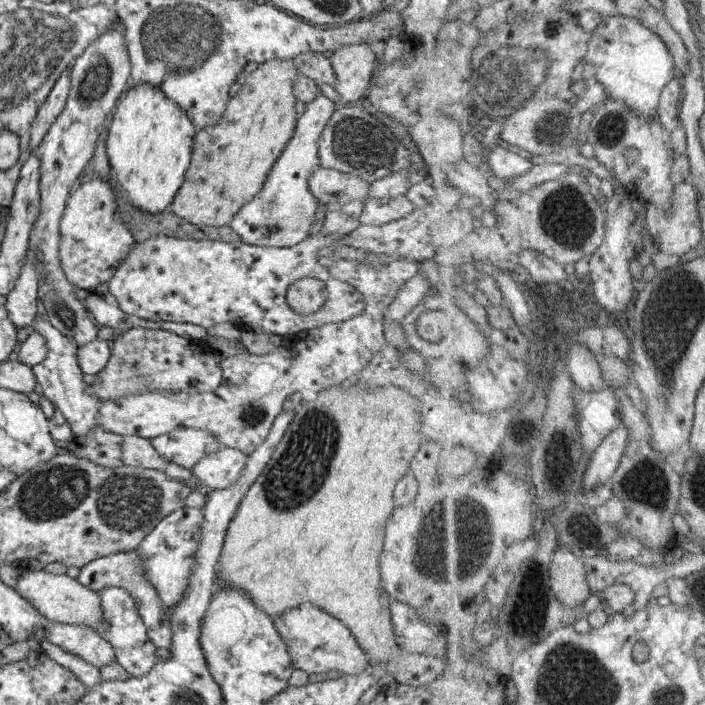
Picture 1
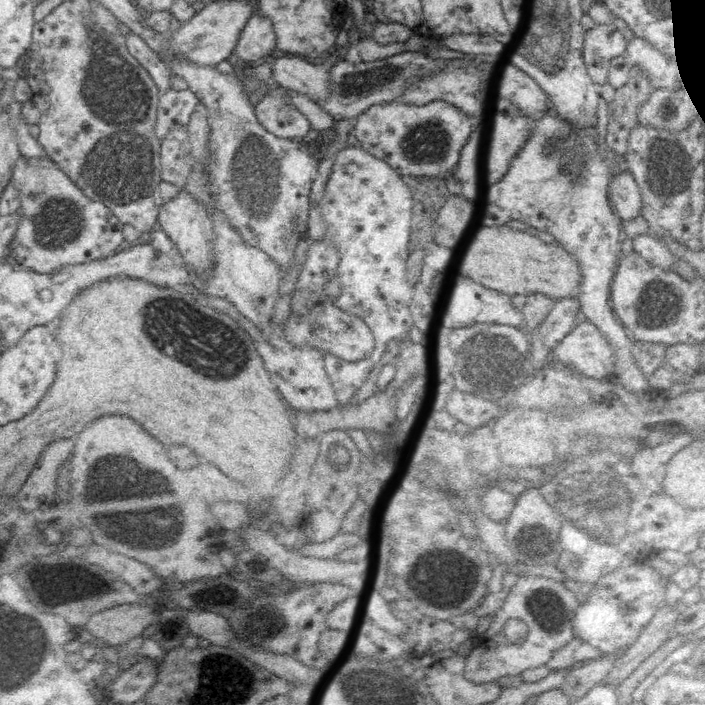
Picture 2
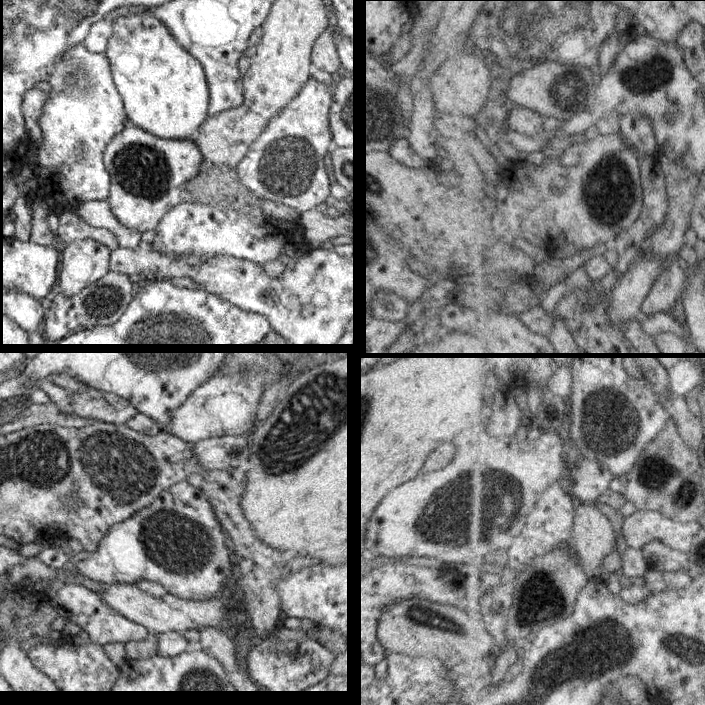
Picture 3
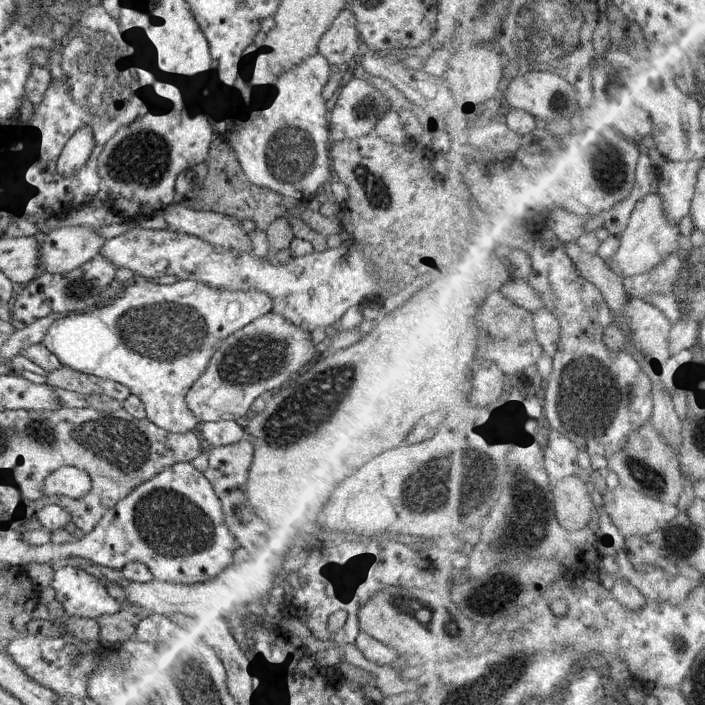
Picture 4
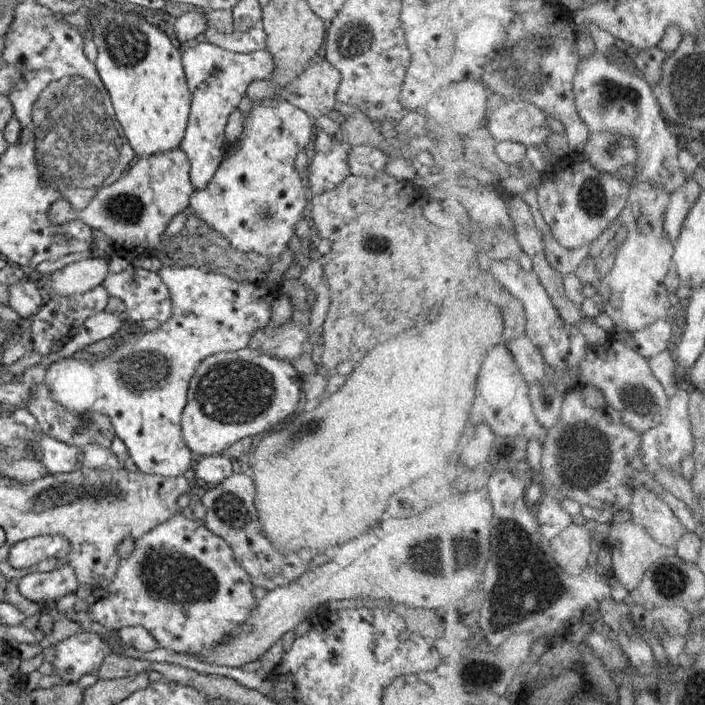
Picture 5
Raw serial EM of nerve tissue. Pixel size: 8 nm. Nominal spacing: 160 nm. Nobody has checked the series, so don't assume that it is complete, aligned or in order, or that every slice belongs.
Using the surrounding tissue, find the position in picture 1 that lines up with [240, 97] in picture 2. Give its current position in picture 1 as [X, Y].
[68, 387]

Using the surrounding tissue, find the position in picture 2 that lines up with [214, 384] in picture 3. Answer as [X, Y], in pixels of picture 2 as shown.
[224, 246]

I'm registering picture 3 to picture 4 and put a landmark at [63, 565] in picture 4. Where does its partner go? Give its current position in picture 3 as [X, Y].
[78, 587]

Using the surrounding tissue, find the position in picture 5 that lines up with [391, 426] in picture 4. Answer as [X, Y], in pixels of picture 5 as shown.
[374, 493]

